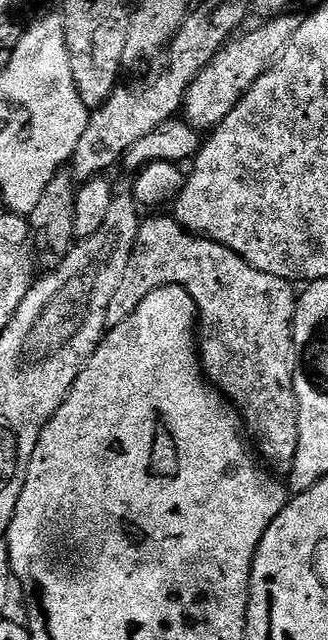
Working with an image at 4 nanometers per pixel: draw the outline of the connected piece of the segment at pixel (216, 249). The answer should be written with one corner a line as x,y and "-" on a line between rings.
173,216
150,217
147,221
145,218
138,226
134,250
130,253
128,267
124,267
120,287
116,287
116,295
112,295
112,303
108,303
106,308
107,326
124,323
124,319
128,319
128,315
132,315
132,311
136,311
136,307
148,299
151,291
165,285
180,285
192,295
196,321
200,326
202,372
210,384
237,409
245,432
252,441
254,436
257,456
271,470
282,475
289,474
296,459
296,443
300,439
298,400
294,386
294,362
298,359
298,352
294,350
294,312
298,306
295,286
276,275
268,275
252,267
243,257
236,255
236,251
209,237
190,232

